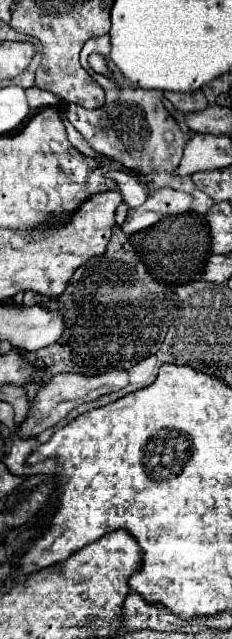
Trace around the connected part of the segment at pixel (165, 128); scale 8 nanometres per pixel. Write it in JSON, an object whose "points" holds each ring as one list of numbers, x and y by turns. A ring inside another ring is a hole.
{"points":[[108,35,96,37,84,45,82,55,80,55,80,63,100,83,100,87,106,93,106,101,100,109,92,109,92,111,86,111,86,109,70,103,68,113,66,113,68,121,82,133,82,137,88,141,88,145,92,145,92,149,96,149,98,153,104,153,106,157,120,161,124,167,142,173,154,189,170,187,170,189,186,191,190,195,194,195,192,211,206,213,214,205,214,201,204,191,196,189,190,175,188,177,174,175,176,165,180,163,180,157,182,157,182,149,186,145,186,137,178,129,174,117,162,105,162,93,160,91,144,91,144,89,136,89,134,85,128,85,128,81,122,81,122,75,116,67,112,69,112,77,102,77,100,73,92,71,92,67,88,65,88,57,92,53,100,53,104,59,108,59,108,51,110,51],[168,131,174,131,174,141,170,141,170,143,166,141]]}

